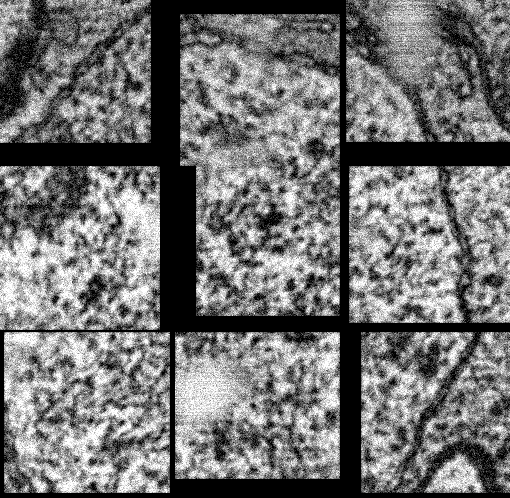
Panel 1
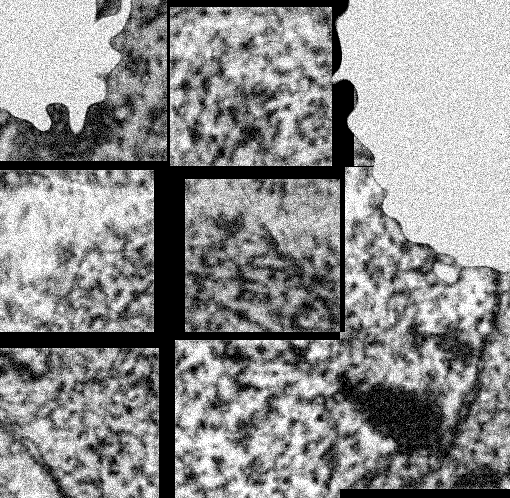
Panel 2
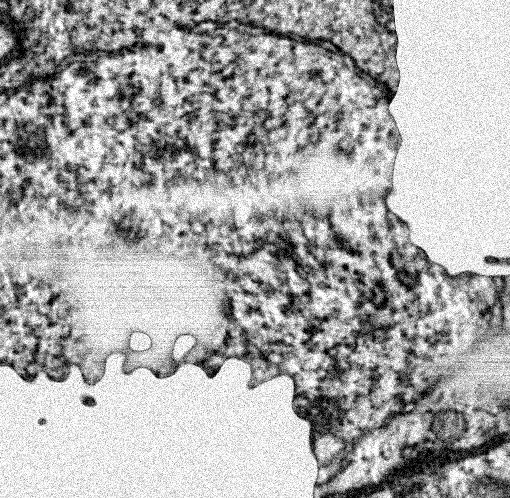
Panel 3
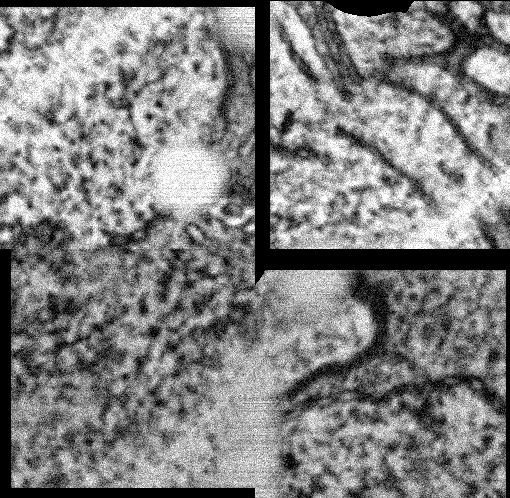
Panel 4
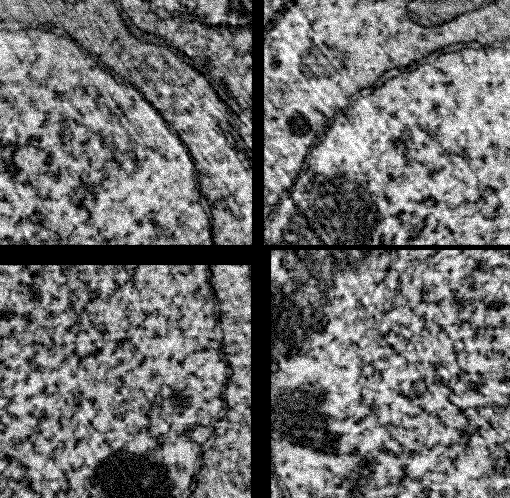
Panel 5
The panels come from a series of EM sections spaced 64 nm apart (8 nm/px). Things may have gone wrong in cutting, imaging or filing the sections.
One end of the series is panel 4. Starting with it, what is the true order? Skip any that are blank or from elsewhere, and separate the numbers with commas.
4, 1, 3, 2, 5

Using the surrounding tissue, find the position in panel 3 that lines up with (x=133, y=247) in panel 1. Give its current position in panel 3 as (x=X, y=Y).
(x=269, y=344)

